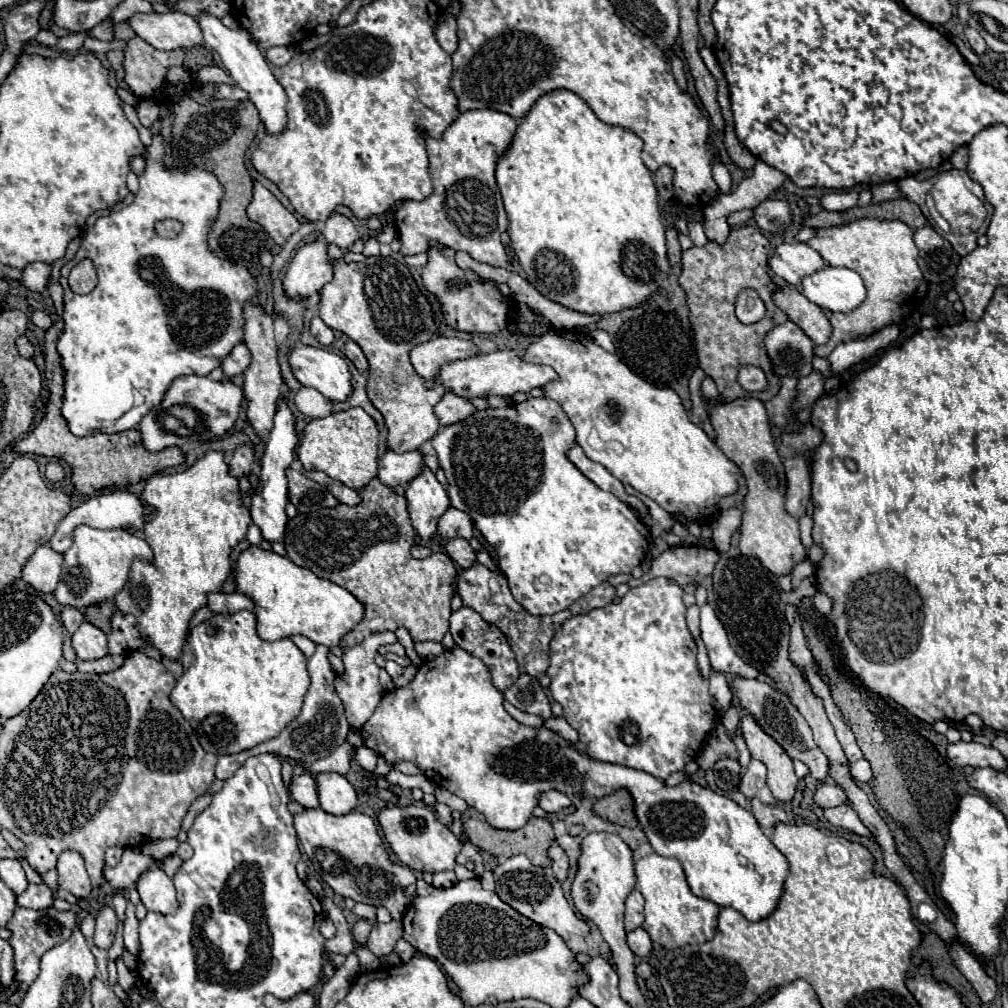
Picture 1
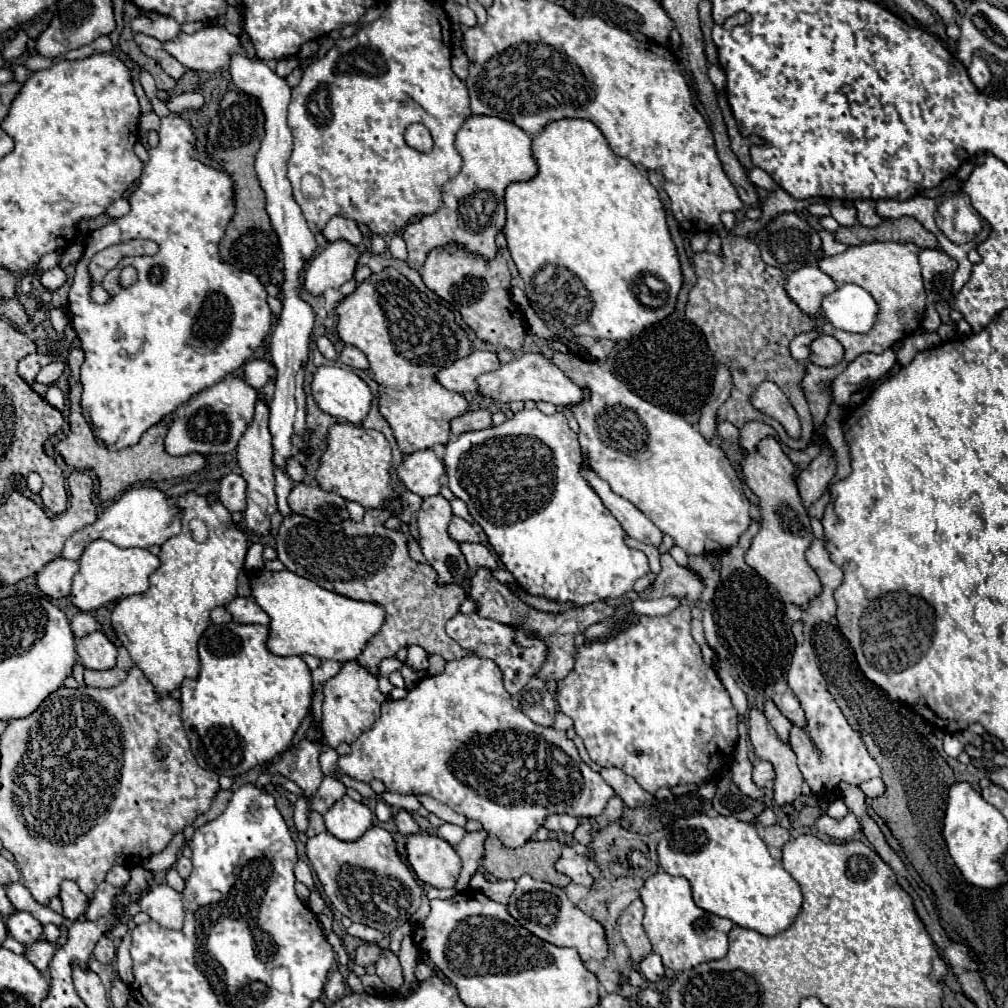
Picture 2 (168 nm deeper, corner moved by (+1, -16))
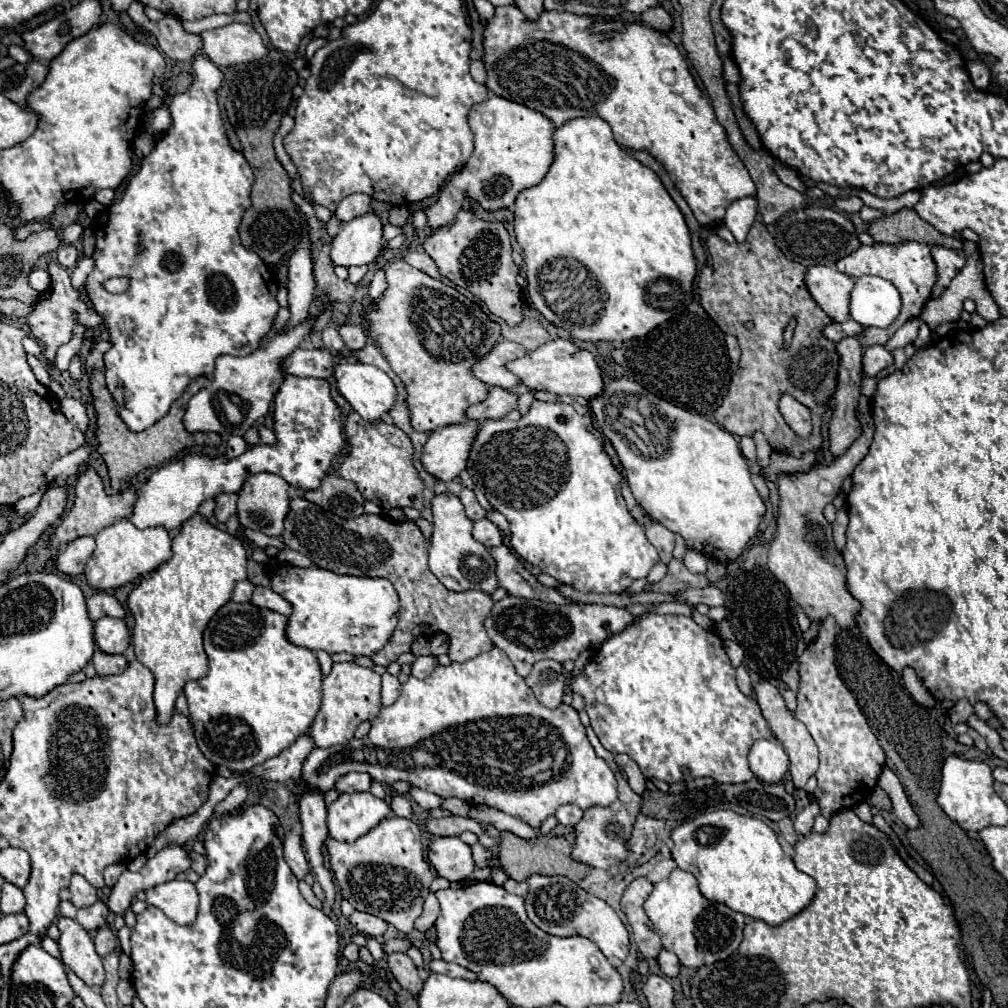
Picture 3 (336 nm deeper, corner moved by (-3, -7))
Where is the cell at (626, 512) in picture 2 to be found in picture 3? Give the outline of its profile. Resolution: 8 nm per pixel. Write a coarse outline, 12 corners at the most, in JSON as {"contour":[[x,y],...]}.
{"contour":[[639,517],[647,539],[663,563],[669,563],[675,533],[649,517]]}

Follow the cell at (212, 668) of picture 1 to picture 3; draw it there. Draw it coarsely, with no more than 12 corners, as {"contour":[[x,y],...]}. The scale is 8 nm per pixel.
{"contour":[[227,601],[185,685],[201,753],[249,771],[305,735],[321,667]]}

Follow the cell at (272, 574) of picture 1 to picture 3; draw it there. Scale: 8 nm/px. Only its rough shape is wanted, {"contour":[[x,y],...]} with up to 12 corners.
{"contour":[[281,565],[287,639],[371,657],[397,627],[381,577]]}

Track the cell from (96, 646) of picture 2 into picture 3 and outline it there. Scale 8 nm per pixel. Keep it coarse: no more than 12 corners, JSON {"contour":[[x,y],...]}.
{"contour":[[123,619],[95,621],[95,641],[105,653],[125,653],[129,629]]}

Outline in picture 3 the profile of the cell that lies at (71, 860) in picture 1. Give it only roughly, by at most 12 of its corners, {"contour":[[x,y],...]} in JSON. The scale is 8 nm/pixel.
{"contour":[[81,875],[71,877],[71,903],[91,907],[99,897],[97,889]]}

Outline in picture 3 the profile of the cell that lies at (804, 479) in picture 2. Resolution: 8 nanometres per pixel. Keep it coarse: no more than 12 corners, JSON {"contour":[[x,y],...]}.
{"contour":[[837,343],[841,367],[829,443],[843,455],[861,435],[857,403],[863,381],[863,347]]}

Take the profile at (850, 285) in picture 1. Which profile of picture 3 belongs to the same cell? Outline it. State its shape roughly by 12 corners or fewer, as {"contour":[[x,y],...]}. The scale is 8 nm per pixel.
{"contour":[[859,277],[851,317],[889,327],[901,311],[897,287],[883,277]]}

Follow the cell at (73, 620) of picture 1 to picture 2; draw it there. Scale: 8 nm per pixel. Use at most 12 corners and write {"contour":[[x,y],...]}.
{"contour":[[79,612],[71,620],[75,638],[97,632],[101,626],[91,614]]}

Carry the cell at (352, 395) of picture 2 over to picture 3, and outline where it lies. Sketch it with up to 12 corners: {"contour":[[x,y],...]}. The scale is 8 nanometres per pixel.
{"contour":[[365,363],[335,367],[339,393],[369,423],[397,397],[395,383]]}

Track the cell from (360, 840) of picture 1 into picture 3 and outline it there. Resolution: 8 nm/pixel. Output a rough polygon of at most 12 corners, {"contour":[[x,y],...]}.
{"contour":[[421,827],[327,839],[341,895],[411,933],[435,879]]}

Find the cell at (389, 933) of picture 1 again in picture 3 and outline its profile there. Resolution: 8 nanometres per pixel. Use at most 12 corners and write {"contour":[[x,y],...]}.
{"contour":[[391,953],[389,963],[399,985],[417,997],[423,989],[407,953]]}

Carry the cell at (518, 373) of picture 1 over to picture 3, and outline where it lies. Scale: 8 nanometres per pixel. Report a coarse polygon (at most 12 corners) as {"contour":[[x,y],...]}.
{"contour":[[565,339],[507,367],[529,389],[595,399],[603,369]]}

